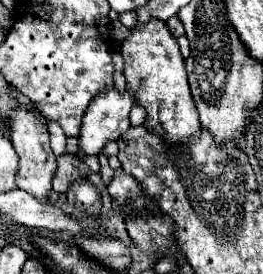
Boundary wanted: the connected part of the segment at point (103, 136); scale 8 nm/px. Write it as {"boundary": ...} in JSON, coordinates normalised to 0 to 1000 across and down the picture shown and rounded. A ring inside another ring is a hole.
{"boundary":[[[418,318],[380,339],[335,412],[319,412],[319,456],[304,478],[304,544],[327,566],[373,566],[411,515],[456,507],[494,471],[494,398],[517,376],[502,332],[449,332]]]}

